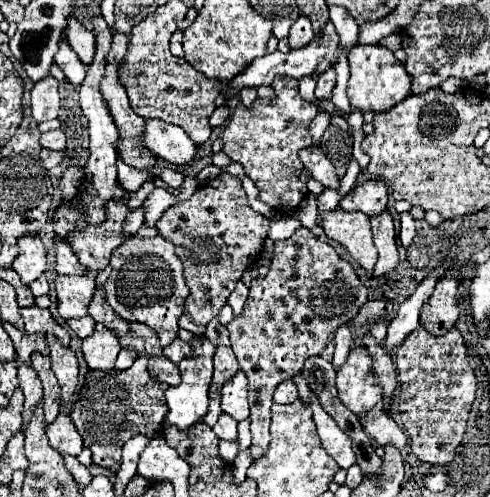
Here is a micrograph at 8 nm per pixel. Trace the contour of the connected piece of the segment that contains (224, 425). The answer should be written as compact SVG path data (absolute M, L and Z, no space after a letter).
M222 414L220 418L218 418L218 422L214 424L214 432L216 432L216 436L218 438L222 438L222 440L230 440L230 442L234 442L236 438L238 438L238 422L234 420L234 418L230 418L230 416L226 416L226 414Z

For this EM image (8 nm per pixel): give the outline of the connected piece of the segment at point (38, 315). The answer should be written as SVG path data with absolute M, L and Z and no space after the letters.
M30 306L30 308L20 308L20 314L24 318L24 326L26 326L28 334L53 332L64 346L68 346L70 334L65 328L56 324L56 320L52 318L52 314L48 310L40 310L38 306Z

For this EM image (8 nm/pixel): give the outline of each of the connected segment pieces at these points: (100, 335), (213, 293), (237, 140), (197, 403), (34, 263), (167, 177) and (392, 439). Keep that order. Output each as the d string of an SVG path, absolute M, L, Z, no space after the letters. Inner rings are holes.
M96 324L94 334L82 340L82 352L90 370L112 370L120 344L106 326Z
M228 172L198 186L192 198L170 206L156 222L160 236L174 242L184 264L184 278L190 288L184 312L194 324L206 326L226 304L242 272L258 260L268 234L268 222L268 218L248 206L242 182Z
M276 80L276 96L278 100L274 104L256 100L256 106L252 108L246 108L242 102L238 102L236 110L222 128L220 138L224 140L224 152L234 162L240 162L244 166L246 176L250 176L256 184L260 192L258 198L270 204L274 210L290 214L300 206L300 202L308 194L306 182L298 180L302 172L298 152L312 144L308 124L316 116L318 106L314 102L306 102L300 96L296 80ZM288 120L298 120L302 128L290 128Z
M202 336L192 342L194 348L194 358L192 360L182 360L178 364L182 382L178 386L170 386L166 390L166 404L168 404L168 414L160 426L158 432L164 432L170 426L176 426L178 430L188 430L190 426L198 424L202 416L208 410L208 388L210 388L210 378L212 378L212 356L214 356L214 346Z
M22 236L18 246L20 254L16 256L12 268L18 272L20 280L30 286L46 270L46 250L38 236Z
M162 168L160 170L160 178L168 184L168 186L172 186L172 188L180 188L180 184L182 184L182 180L184 180L184 174L182 172L178 172L178 170L174 170L174 168Z
M372 408L368 414L366 414L366 420L360 420L364 430L368 432L370 438L374 438L374 442L378 446L386 446L386 444L394 444L400 454L402 454L402 460L408 460L410 452L408 452L408 440L406 440L406 434L404 430L396 424L396 420L386 414L382 408Z

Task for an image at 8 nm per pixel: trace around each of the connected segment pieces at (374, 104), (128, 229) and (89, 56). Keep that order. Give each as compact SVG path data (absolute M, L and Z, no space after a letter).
M356 44L350 50L348 62L350 62L348 98L350 98L350 104L354 108L358 108L362 112L364 110L384 112L384 110L390 110L394 104L404 102L412 94L412 78L410 78L410 74L406 72L404 64L398 62L396 56L388 48L384 48L380 44L374 44L374 46Z
M140 206L135 211L128 213L126 224L124 224L124 234L133 236L144 223L144 206Z
M70 20L66 26L66 36L68 36L68 44L74 48L74 52L78 54L78 58L82 60L82 64L88 68L94 60L94 52L96 52L96 38L94 32L86 30L78 20Z

